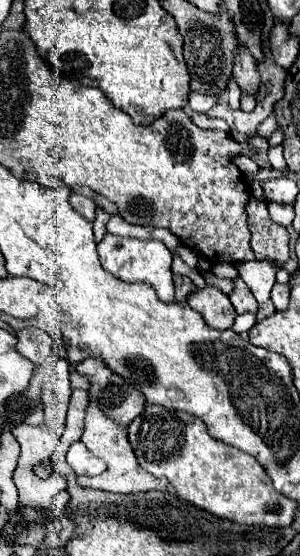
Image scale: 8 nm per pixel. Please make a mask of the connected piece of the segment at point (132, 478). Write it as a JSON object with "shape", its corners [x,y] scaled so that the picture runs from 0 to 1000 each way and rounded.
{"shape":[[[297,721],[297,728],[290,728],[283,775],[277,775],[277,782],[270,782],[270,793],[290,800],[290,808],[297,808],[310,818],[323,818],[330,826],[343,826],[343,829],[357,833],[357,847],[337,851],[337,854],[323,854],[323,858],[263,858],[263,854],[250,854],[257,872],[297,876],[297,879],[370,883],[370,887],[470,887],[470,883],[510,883],[510,879],[517,879],[517,883],[557,883],[557,862],[543,862],[543,858],[510,858],[497,847],[483,847],[483,844],[457,833],[457,822],[450,822],[450,815],[443,815],[443,808],[437,808],[430,790],[423,790],[423,768],[410,768],[410,764],[397,764],[397,761],[357,754],[357,746],[343,746],[343,739],[337,739],[330,732],[317,732],[317,725],[303,725],[303,721]]]}

